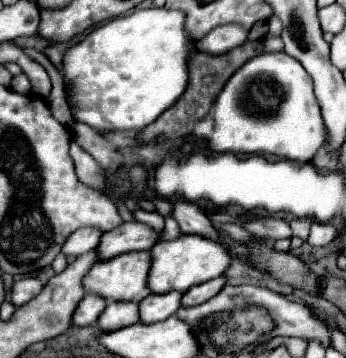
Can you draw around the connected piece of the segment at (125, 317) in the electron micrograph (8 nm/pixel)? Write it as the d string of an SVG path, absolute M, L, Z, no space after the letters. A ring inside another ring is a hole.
M109 302L97 320L97 330L113 332L117 328L125 328L137 322L137 302Z

